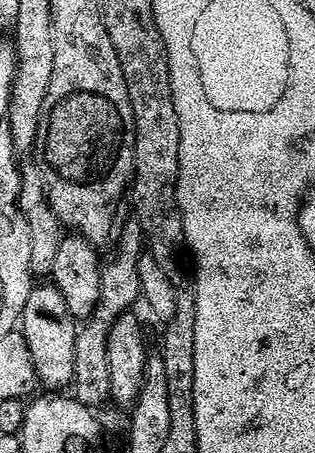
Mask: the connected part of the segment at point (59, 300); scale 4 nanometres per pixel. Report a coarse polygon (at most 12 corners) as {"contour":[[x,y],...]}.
{"contour":[[53,284],[25,299],[21,332],[40,386],[74,375],[77,318]]}

